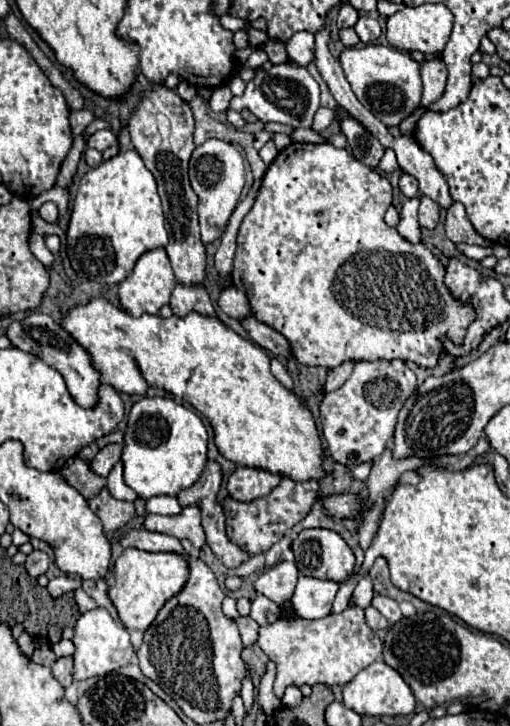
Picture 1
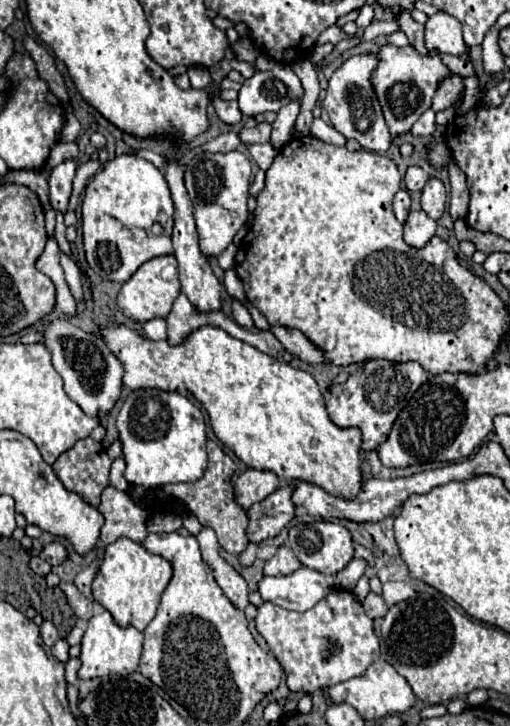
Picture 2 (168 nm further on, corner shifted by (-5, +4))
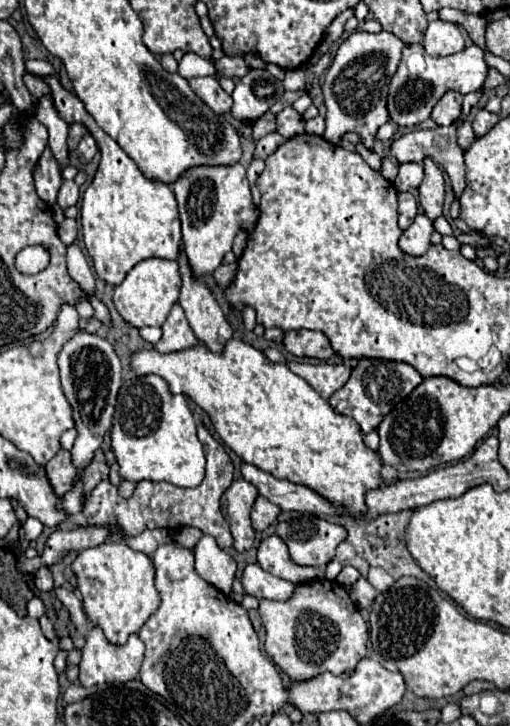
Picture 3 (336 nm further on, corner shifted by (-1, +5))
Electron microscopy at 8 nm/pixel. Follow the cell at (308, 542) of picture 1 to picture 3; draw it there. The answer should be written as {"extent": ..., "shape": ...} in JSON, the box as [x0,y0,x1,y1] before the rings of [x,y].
{"extent":[276,515,346,567],"shape":[[[298,515],[276,525],[276,533],[288,545],[296,565],[326,567],[334,559],[336,545],[346,539],[342,525],[324,521],[316,515]]]}

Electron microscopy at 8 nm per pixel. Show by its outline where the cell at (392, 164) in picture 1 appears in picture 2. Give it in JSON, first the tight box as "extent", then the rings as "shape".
{"extent":[372,44,450,138],"shape":[[[384,44],[378,48],[376,58],[378,66],[372,72],[372,88],[382,106],[382,114],[390,128],[390,134],[392,138],[396,138],[410,132],[412,124],[420,118],[420,114],[430,108],[438,82],[450,76],[450,70],[442,64],[438,56],[422,56],[412,46],[398,48],[392,44]]]}

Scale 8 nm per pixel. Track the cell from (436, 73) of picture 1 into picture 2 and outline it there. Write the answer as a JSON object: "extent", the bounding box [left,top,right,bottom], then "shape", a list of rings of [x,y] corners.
{"extent":[432,74,464,112],"shape":[[[456,74],[448,76],[448,80],[442,80],[442,82],[438,84],[436,96],[432,98],[432,108],[438,112],[438,110],[444,110],[444,108],[452,106],[452,104],[458,100],[458,96],[460,96],[462,90],[464,90],[462,78],[456,76]]]}

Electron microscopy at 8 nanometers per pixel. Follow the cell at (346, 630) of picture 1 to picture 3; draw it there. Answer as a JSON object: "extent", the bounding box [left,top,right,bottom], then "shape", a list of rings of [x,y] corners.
{"extent":[258,579,368,681],"shape":[[[324,579],[296,585],[296,593],[286,601],[260,599],[258,613],[266,627],[264,651],[292,681],[306,681],[324,671],[342,675],[354,671],[356,663],[366,657],[368,625],[348,591],[336,581]]]}

